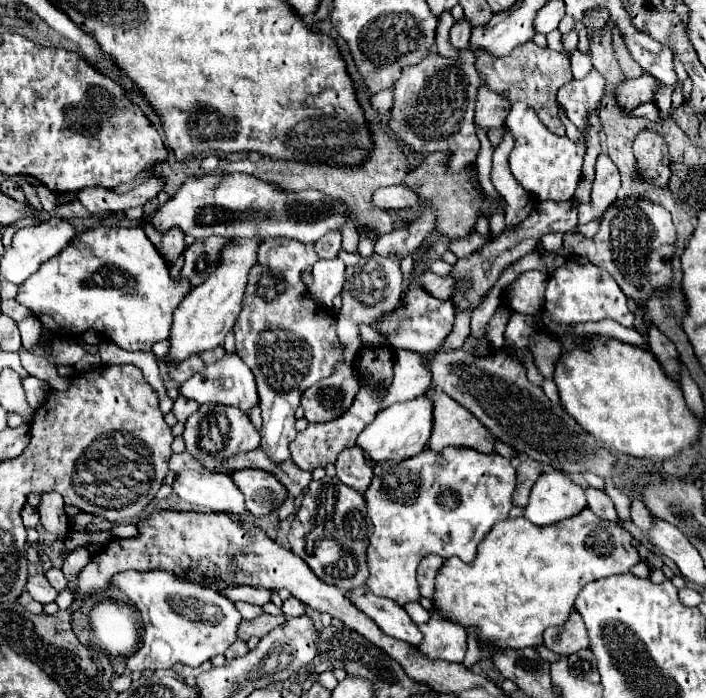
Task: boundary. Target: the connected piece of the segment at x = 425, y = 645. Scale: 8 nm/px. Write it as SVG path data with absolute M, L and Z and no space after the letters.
M432 616L426 624L418 626L424 634L416 650L430 660L448 660L462 662L466 654L466 630L458 624L446 622L438 616Z

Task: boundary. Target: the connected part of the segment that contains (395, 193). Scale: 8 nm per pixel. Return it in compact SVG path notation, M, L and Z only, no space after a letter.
M388 186L388 188L378 188L372 194L372 204L382 208L382 210L400 210L400 208L410 208L416 204L416 194L408 192L404 186Z

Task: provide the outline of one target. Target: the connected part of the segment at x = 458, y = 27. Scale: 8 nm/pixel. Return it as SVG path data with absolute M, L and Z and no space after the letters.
M462 20L460 24L454 24L450 30L450 44L456 50L464 50L468 46L468 36L472 34L472 28L468 28L468 22Z

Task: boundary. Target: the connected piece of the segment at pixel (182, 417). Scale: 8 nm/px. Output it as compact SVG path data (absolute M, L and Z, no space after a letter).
M182 396L180 398L176 398L174 400L174 406L172 406L172 414L176 416L176 420L178 422L186 422L188 420L188 416L190 414L194 414L196 412L196 408L198 408L200 404L196 404L196 402L192 402L192 400L184 400Z

